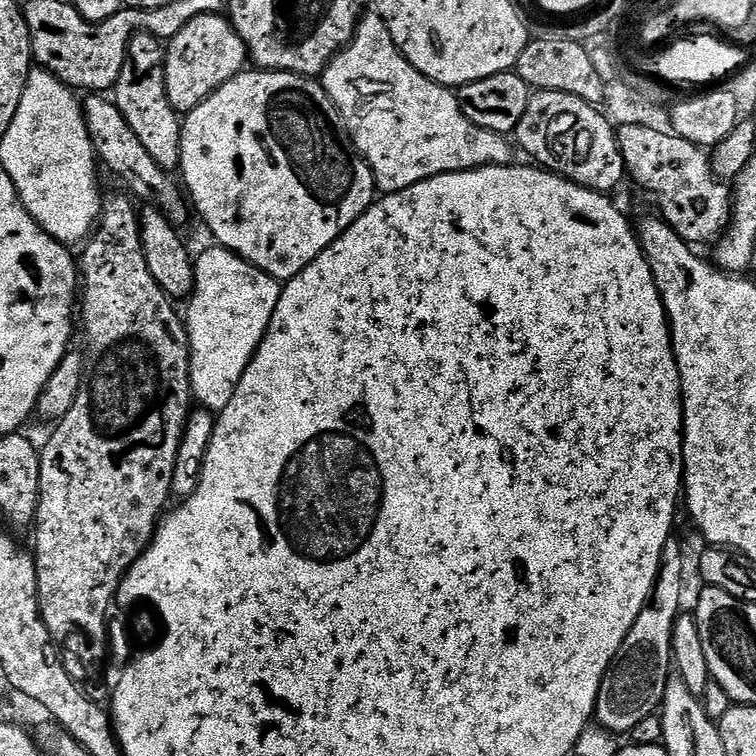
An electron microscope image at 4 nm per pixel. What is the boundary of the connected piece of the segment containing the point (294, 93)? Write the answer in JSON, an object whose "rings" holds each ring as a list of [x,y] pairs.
{"rings":[[[245,70],[226,82],[206,102],[202,102],[193,112],[183,117],[180,129],[182,154],[180,155],[179,175],[186,189],[187,199],[191,207],[204,219],[206,227],[212,231],[212,236],[221,248],[237,252],[244,260],[248,260],[256,268],[270,274],[275,280],[287,282],[295,278],[302,269],[310,266],[322,250],[332,245],[341,234],[377,199],[378,189],[376,179],[370,166],[360,153],[352,147],[350,137],[344,130],[334,102],[326,94],[323,83],[307,76],[295,76],[293,72],[265,72],[263,70]]]}

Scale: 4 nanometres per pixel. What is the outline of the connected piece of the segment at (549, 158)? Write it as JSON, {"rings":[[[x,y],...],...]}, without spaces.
{"rings":[[[536,92],[528,101],[522,122],[518,122],[514,140],[533,156],[531,159],[539,167],[595,192],[615,193],[620,179],[625,179],[616,128],[597,105],[582,102],[582,98],[561,92]]]}

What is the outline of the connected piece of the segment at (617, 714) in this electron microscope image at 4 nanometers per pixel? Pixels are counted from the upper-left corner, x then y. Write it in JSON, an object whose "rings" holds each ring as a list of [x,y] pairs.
{"rings":[[[679,539],[665,540],[659,559],[660,572],[656,575],[652,596],[642,614],[638,614],[630,634],[624,636],[622,646],[610,662],[598,690],[595,723],[613,734],[630,734],[642,718],[653,715],[661,707],[668,678],[674,668],[672,628],[681,616],[678,597],[681,594],[682,546]]]}

